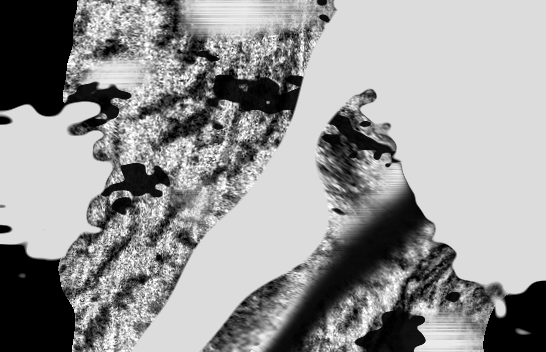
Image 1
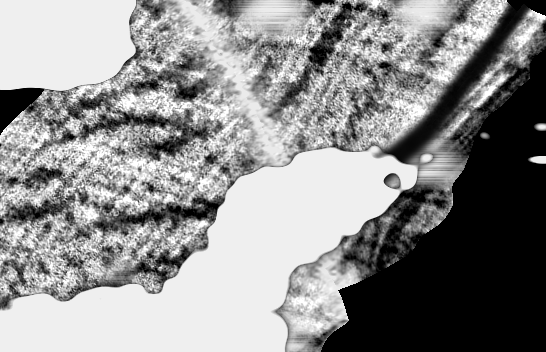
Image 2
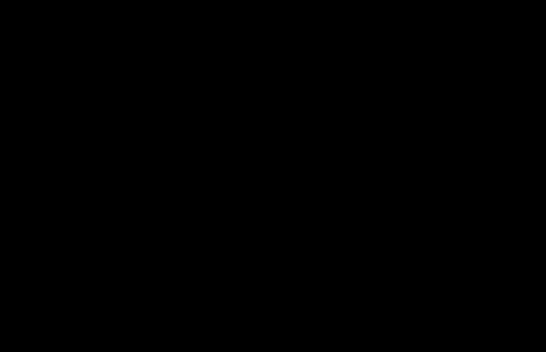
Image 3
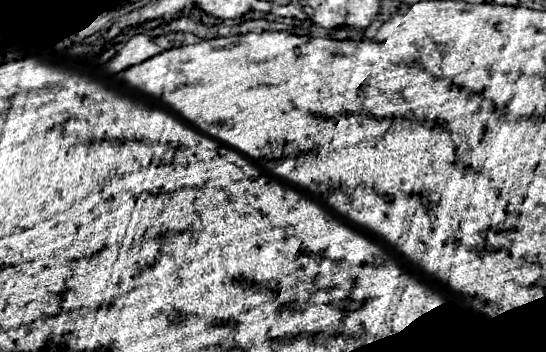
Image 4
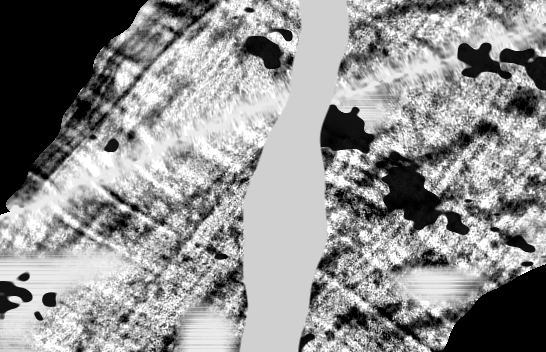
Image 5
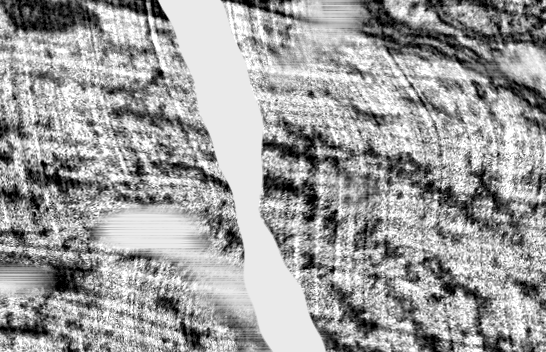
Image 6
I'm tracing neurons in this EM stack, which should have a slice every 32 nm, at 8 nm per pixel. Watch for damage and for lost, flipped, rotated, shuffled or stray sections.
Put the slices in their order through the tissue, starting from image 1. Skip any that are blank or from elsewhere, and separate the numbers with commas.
1, 2, 5, 4, 6

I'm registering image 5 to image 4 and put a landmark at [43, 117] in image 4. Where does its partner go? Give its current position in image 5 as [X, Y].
[86, 246]

